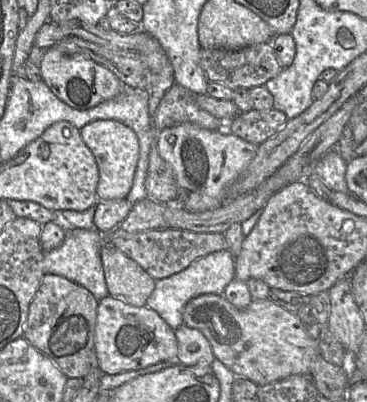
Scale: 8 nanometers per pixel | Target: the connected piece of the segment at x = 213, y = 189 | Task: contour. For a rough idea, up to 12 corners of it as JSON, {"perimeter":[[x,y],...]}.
{"perimeter":[[181,123],[158,131],[176,203],[215,209],[258,145]]}

